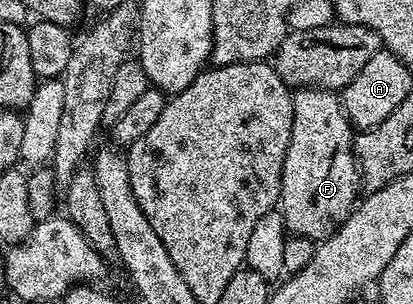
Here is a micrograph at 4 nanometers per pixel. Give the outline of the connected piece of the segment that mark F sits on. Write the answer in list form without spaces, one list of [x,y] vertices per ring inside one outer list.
[[[301,88],[293,91],[292,105],[294,126],[290,130],[290,146],[282,166],[278,211],[284,215],[285,229],[291,235],[305,236],[307,240],[319,242],[333,236],[340,224],[346,222],[362,192],[360,169],[354,151],[354,129],[335,91],[327,88]]]

